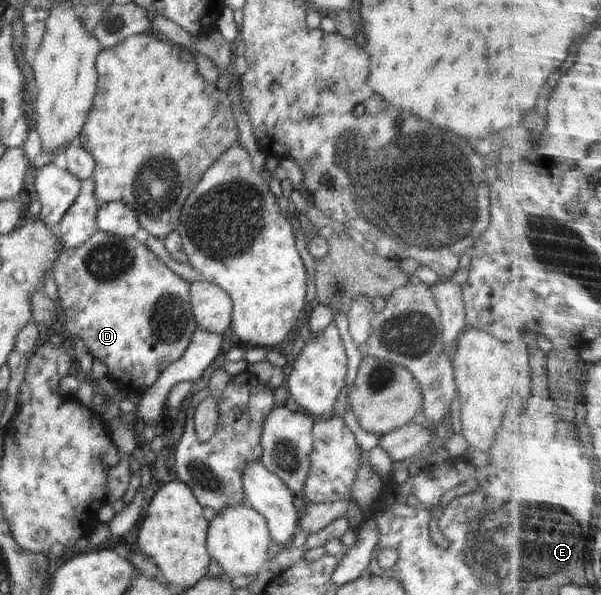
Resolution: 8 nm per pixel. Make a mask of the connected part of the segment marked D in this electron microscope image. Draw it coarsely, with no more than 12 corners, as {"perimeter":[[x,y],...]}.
{"perimeter":[[98,231],[51,271],[64,335],[142,394],[198,329],[191,282]]}

